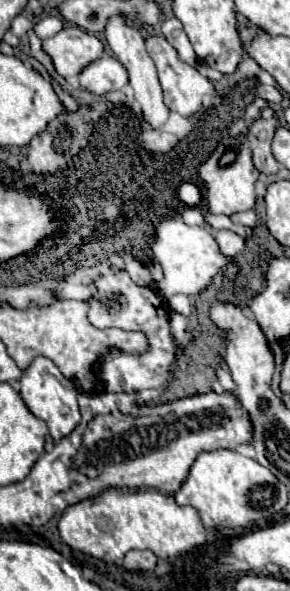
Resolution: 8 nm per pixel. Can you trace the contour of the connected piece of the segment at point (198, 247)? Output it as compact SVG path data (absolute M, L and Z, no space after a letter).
M180 216L160 222L150 248L164 270L164 280L156 282L156 292L164 298L170 298L178 292L192 296L206 290L216 276L224 276L234 282L240 274L240 264L232 256L220 252L218 242L208 230L204 230L202 226L188 226Z

